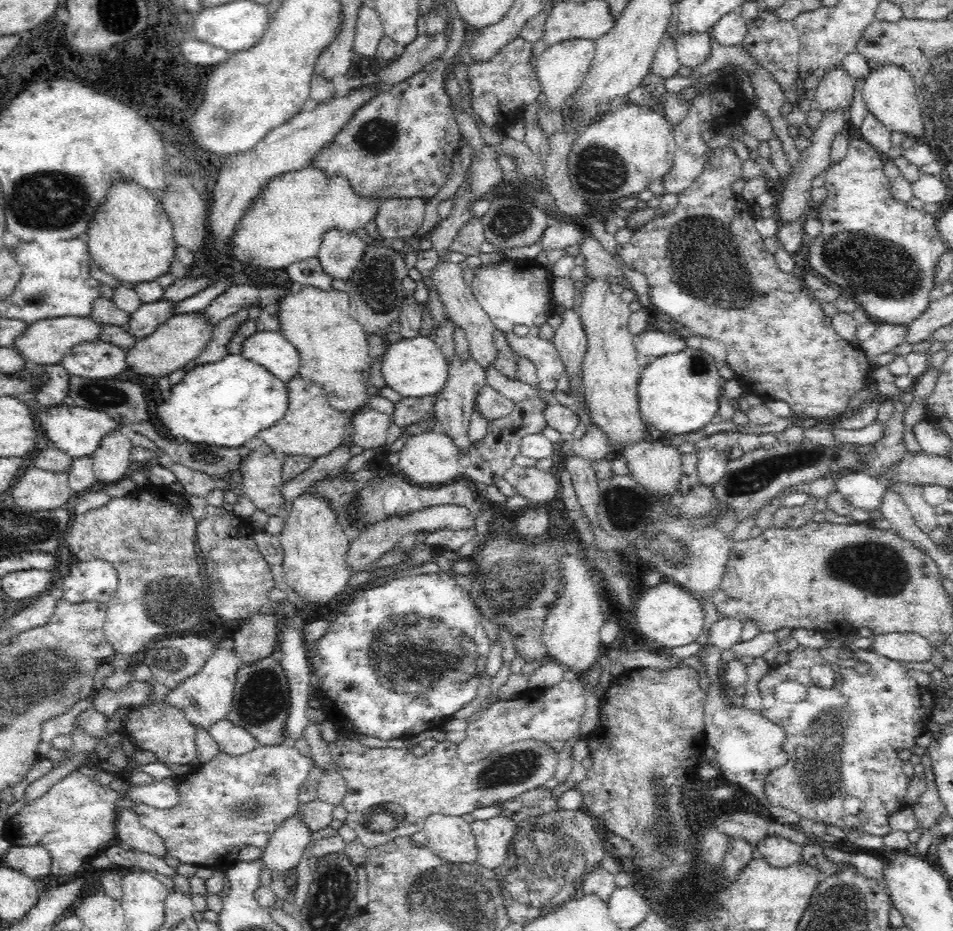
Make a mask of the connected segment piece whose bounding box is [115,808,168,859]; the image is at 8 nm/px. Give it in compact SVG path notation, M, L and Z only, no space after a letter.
M123 808L117 814L116 839L127 843L132 849L140 852L148 852L160 859L168 855L164 841L155 832L148 831L142 823L134 808Z

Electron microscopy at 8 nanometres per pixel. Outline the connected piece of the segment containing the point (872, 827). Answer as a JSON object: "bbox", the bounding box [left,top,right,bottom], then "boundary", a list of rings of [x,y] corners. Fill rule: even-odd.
{"bbox":[758,647,934,836],"boundary":[[[798,647],[795,651],[790,653],[788,656],[788,662],[784,664],[776,665],[770,668],[768,673],[762,677],[761,683],[758,684],[760,689],[762,704],[759,713],[766,717],[770,722],[781,726],[786,733],[786,738],[782,742],[782,750],[788,755],[788,762],[784,766],[780,766],[780,769],[772,770],[766,778],[764,778],[764,790],[767,801],[772,806],[782,806],[782,808],[788,808],[788,810],[794,811],[799,814],[803,819],[817,820],[824,824],[832,824],[838,826],[838,828],[846,829],[860,829],[860,831],[868,832],[874,836],[886,836],[891,830],[887,822],[889,816],[897,811],[899,808],[905,806],[906,791],[910,782],[910,778],[904,774],[902,770],[903,761],[899,758],[899,750],[910,750],[916,745],[918,736],[922,736],[926,730],[930,727],[930,714],[932,708],[934,708],[934,694],[926,687],[919,686],[910,675],[907,670],[901,666],[901,662],[890,660],[881,656],[880,654],[874,653],[870,649],[857,650],[849,653],[851,658],[860,662],[865,662],[872,665],[871,672],[866,675],[860,675],[855,672],[853,668],[840,668],[835,664],[830,664],[833,671],[835,672],[835,684],[832,684],[832,688],[819,688],[816,684],[813,684],[809,674],[810,669],[815,665],[822,663],[827,664],[817,651],[813,651],[812,648]],[[788,682],[796,682],[804,686],[804,696],[800,696],[798,702],[782,702],[780,696],[776,696],[776,688],[780,688],[780,684],[788,684]]]}

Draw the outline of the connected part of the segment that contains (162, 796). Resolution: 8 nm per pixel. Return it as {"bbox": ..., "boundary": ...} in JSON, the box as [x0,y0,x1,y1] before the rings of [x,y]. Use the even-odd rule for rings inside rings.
{"bbox":[124,777,180,809],"boundary":[[[169,777],[152,784],[132,785],[128,780],[124,797],[136,803],[144,803],[157,809],[168,809],[180,802],[180,793],[176,789],[179,778]]]}

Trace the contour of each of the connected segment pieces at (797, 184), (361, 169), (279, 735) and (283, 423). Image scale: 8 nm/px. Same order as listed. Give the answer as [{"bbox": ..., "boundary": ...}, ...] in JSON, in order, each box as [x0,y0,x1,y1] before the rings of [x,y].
[{"bbox":[774,109,850,225],"boundary":[[[840,109],[835,111],[823,111],[822,120],[813,130],[811,137],[812,144],[800,154],[800,162],[791,168],[788,180],[784,181],[784,192],[780,196],[780,202],[774,205],[775,220],[780,225],[786,225],[803,217],[811,206],[810,192],[813,188],[813,181],[818,176],[824,176],[827,169],[831,166],[831,145],[838,132],[843,133],[850,123],[849,114],[842,113]]]},{"bbox":[310,58,462,201],"boundary":[[[438,58],[424,65],[422,69],[412,74],[412,76],[405,78],[402,82],[392,85],[387,90],[382,90],[380,93],[374,95],[364,106],[357,108],[353,112],[353,115],[346,121],[346,124],[338,131],[334,140],[328,142],[328,144],[316,154],[316,157],[312,159],[310,166],[320,169],[326,177],[342,176],[348,179],[348,183],[352,185],[352,191],[356,193],[356,196],[382,199],[382,201],[396,197],[430,200],[448,180],[448,175],[453,168],[452,164],[454,164],[452,160],[455,159],[455,154],[462,138],[458,123],[455,121],[455,109],[451,108],[451,98],[449,98],[445,91],[445,74],[447,73],[447,68],[447,63],[442,62],[442,59]]]},{"bbox":[226,653,290,745],"boundary":[[[280,653],[262,658],[254,664],[243,664],[236,674],[237,680],[232,698],[232,710],[226,720],[247,730],[257,739],[258,745],[282,745],[285,740],[284,727],[290,714],[289,683],[284,668],[279,662]]]},{"bbox":[259,376,349,459],"boundary":[[[296,376],[287,382],[287,389],[288,408],[284,416],[270,428],[262,430],[259,438],[278,454],[308,455],[316,459],[340,447],[344,438],[349,436],[348,414],[332,408],[328,403],[328,393],[315,382]]]}]

